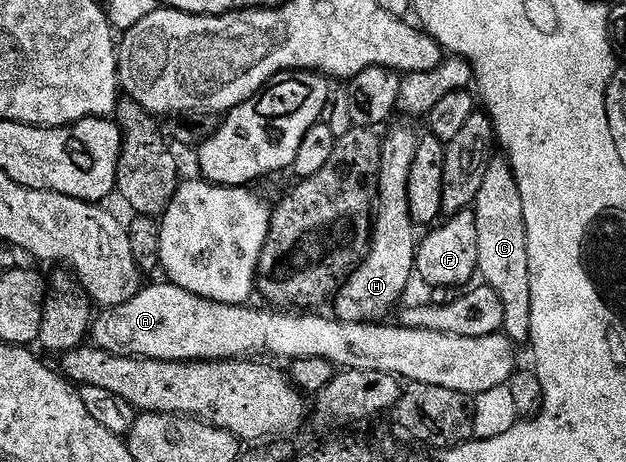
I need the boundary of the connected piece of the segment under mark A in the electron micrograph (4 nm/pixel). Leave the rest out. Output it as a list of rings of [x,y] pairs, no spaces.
[[[161,281],[162,283],[154,283],[143,286],[138,295],[119,307],[108,307],[101,312],[102,316],[95,318],[92,323],[92,343],[93,346],[99,347],[102,351],[107,351],[113,355],[123,355],[124,357],[132,357],[133,359],[159,359],[160,361],[168,361],[169,363],[184,363],[187,361],[242,361],[247,357],[270,357],[266,355],[283,355],[286,361],[293,361],[302,358],[322,358],[328,360],[335,367],[343,370],[360,371],[360,372],[380,372],[395,375],[398,378],[408,383],[420,383],[426,385],[436,385],[437,388],[452,389],[454,392],[464,392],[466,395],[475,397],[483,392],[490,391],[494,387],[505,385],[515,371],[516,351],[515,344],[511,342],[504,333],[497,335],[489,335],[488,337],[456,337],[455,335],[436,333],[430,330],[416,330],[414,328],[405,328],[401,325],[388,327],[389,324],[370,324],[370,323],[344,323],[335,318],[320,317],[318,313],[283,313],[278,309],[266,309],[270,311],[257,311],[254,305],[243,305],[233,307],[232,305],[224,305],[216,301],[208,301],[204,297],[196,297],[192,293],[188,293],[184,289],[180,289],[175,283],[169,281]]]

